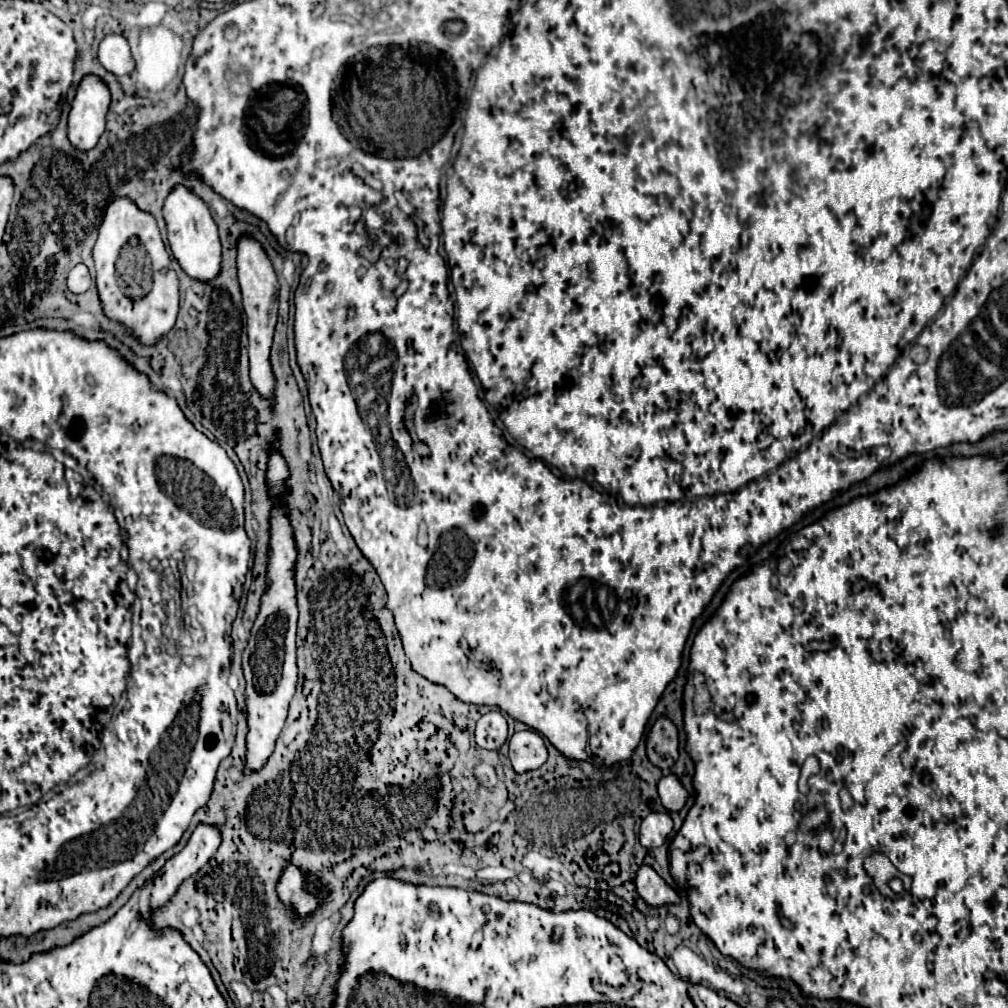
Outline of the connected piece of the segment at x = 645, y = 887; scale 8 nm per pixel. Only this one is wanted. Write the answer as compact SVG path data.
M641 867L635 879L639 895L653 907L679 903L679 895L651 867Z

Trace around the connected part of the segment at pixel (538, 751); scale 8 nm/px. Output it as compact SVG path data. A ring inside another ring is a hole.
M525 730L515 733L508 741L511 764L515 773L527 773L539 769L547 761L545 741L539 733Z

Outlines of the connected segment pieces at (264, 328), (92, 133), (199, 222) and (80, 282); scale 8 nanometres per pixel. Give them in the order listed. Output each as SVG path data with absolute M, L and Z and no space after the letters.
M249 237L239 239L239 255L237 255L237 269L239 269L239 283L241 283L241 295L243 295L243 307L247 315L247 335L249 335L249 377L253 387L263 399L273 399L275 395L275 375L271 367L271 343L273 343L273 331L277 323L277 307L279 307L279 283L275 269L261 249L261 245Z
M83 77L69 113L69 141L75 149L89 151L97 145L101 133L105 131L109 101L109 89L99 77Z
M175 187L163 205L163 215L167 221L167 237L173 257L181 269L197 281L213 281L221 273L221 243L217 235L217 225L207 209L207 205L195 197L185 187Z
M85 265L73 267L73 271L69 273L69 279L67 279L67 285L69 285L69 291L73 291L73 293L85 293L91 287L91 275L89 275L87 267Z

